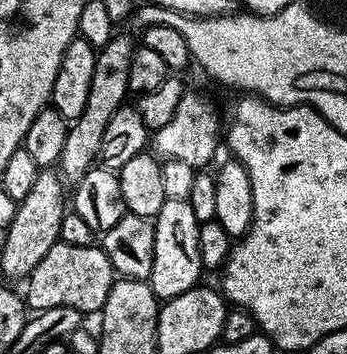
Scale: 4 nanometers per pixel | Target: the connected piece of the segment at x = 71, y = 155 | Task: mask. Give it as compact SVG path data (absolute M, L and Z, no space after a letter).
M122 33L116 34L105 46L98 48L93 69L93 81L89 84L89 98L85 101L85 109L81 109L81 117L77 117L68 126L65 137L65 149L61 149L61 157L57 170L68 184L74 185L85 177L85 173L99 159L101 137L105 137L105 128L113 113L124 106L129 99L129 61L133 61L136 44L130 43Z

